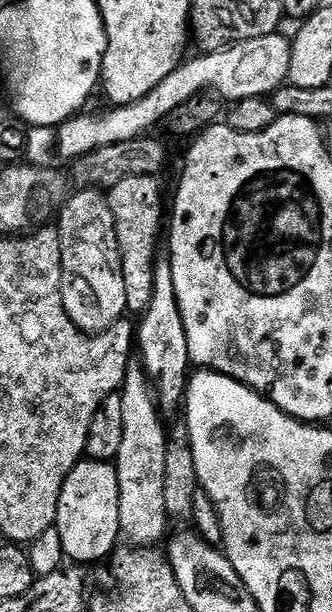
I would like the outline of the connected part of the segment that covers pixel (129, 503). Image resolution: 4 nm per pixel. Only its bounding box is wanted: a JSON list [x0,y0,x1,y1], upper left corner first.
[114,363,170,547]

